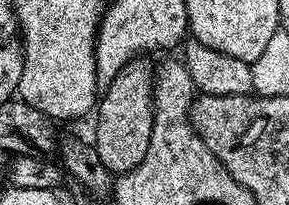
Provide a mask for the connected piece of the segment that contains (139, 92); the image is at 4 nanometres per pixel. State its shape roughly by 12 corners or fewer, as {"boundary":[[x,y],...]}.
{"boundary":[[130,60],[97,100],[93,143],[113,174],[153,134],[153,68]]}

